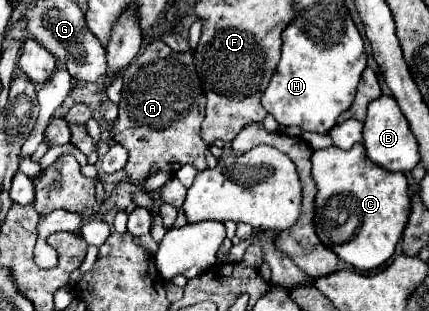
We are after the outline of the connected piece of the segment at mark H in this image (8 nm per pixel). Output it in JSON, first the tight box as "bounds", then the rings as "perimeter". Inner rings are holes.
{"bounds":[261,16,367,134],"perimeter":[[[351,16],[343,20],[343,40],[333,44],[333,64],[329,64],[331,48],[323,48],[323,44],[315,44],[307,32],[303,32],[303,24],[299,20],[291,20],[291,24],[281,34],[283,48],[277,70],[261,96],[261,106],[275,116],[281,126],[299,126],[307,132],[327,134],[335,124],[341,112],[345,112],[355,96],[361,72],[367,66],[363,38]]]}

